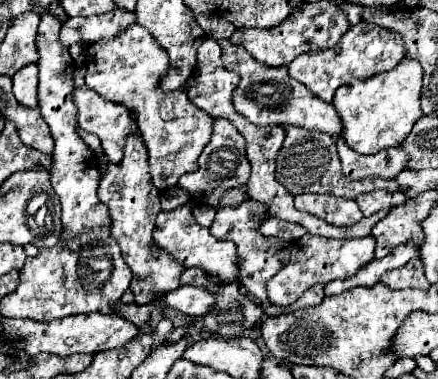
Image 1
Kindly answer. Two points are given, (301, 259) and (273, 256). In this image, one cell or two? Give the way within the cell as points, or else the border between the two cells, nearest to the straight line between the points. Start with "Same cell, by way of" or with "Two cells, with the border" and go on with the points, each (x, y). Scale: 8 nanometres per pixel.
Two cells, with the border (293, 241), (290, 261), (273, 278), (270, 278), (270, 281), (267, 283), (268, 300), (274, 306), (291, 306), (312, 286), (316, 284), (324, 285)

